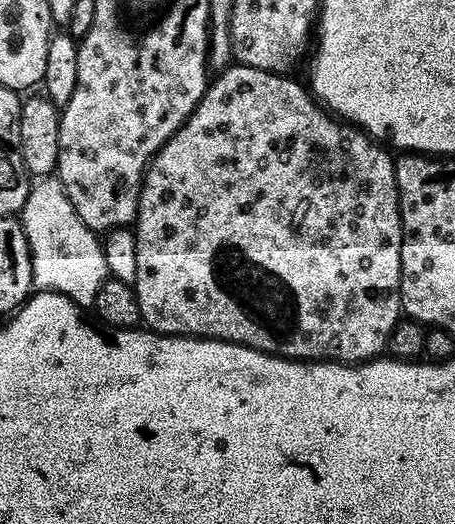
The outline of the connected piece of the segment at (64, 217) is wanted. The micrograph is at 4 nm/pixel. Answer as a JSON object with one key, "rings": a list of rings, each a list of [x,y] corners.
{"rings":[[[39,177],[32,182],[21,222],[31,250],[35,287],[61,293],[78,307],[94,308],[97,293],[109,277],[103,245],[100,236],[77,217],[77,209],[73,209],[73,201],[69,201],[58,177]]]}

